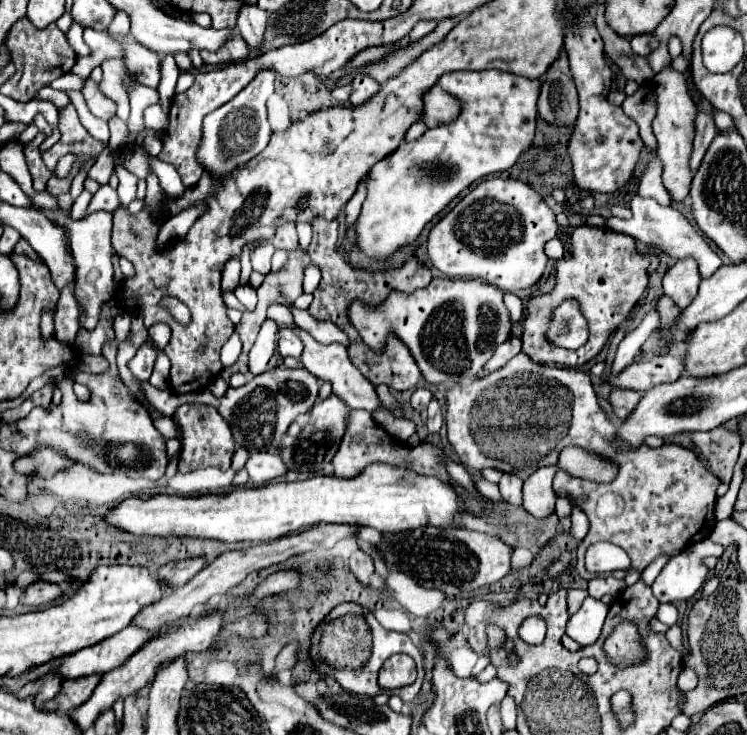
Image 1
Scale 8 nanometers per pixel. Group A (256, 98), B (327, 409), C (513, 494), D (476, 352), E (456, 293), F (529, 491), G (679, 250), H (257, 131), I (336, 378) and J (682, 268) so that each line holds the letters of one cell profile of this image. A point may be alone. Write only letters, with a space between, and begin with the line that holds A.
A H
B
C
D E
F
G
I
J

